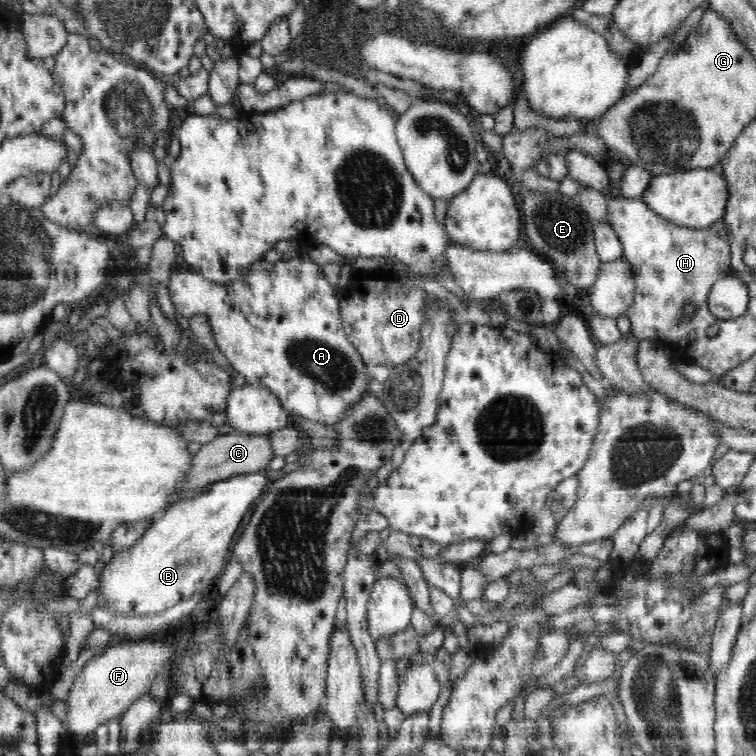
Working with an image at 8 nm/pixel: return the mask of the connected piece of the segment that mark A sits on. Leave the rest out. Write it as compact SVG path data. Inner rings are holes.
M300 255L294 260L281 259L274 263L256 261L239 279L225 283L208 281L198 271L185 268L172 272L166 286L182 316L188 320L194 314L208 317L218 350L237 374L242 375L246 383L268 387L289 413L334 426L348 418L352 406L369 392L370 367L346 336L341 324L340 297L314 261L300 260Z

